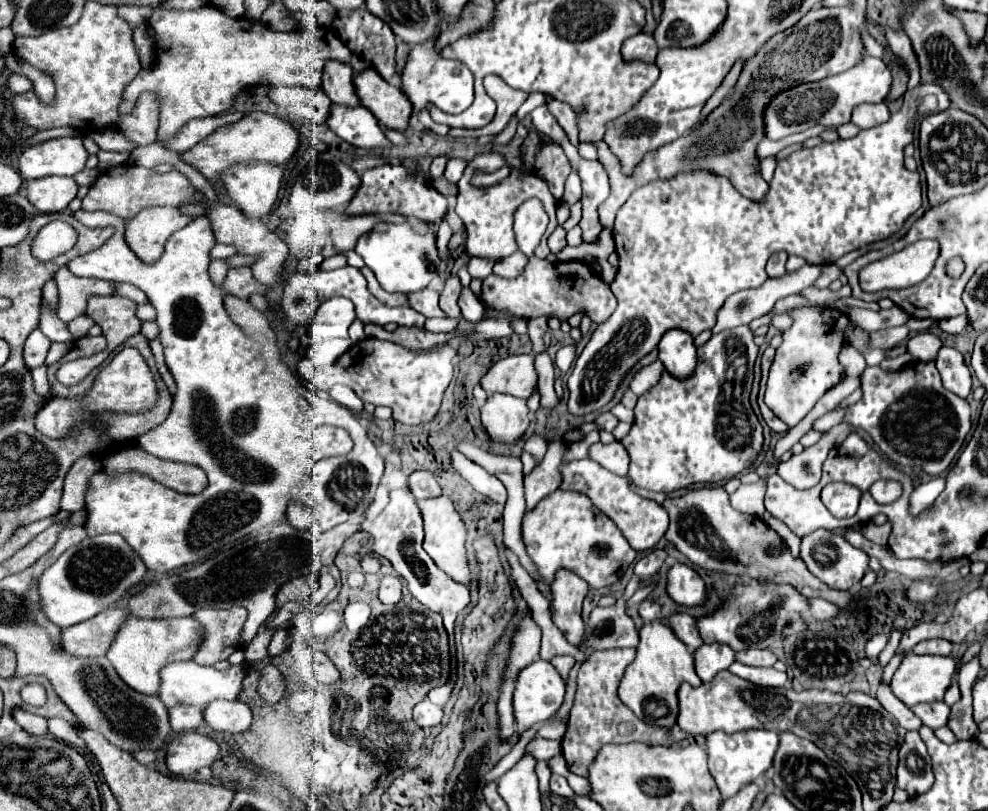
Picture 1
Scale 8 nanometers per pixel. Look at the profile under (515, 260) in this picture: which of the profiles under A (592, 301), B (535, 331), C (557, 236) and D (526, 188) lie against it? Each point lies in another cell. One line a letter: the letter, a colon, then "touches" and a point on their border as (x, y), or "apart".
A: touches (513, 277)
B: apart
C: apart
D: touches (507, 256)

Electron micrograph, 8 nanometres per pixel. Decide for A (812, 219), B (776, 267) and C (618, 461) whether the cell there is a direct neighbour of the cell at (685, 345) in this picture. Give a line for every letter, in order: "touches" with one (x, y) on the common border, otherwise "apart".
A: touches (676, 329)
B: apart
C: apart

